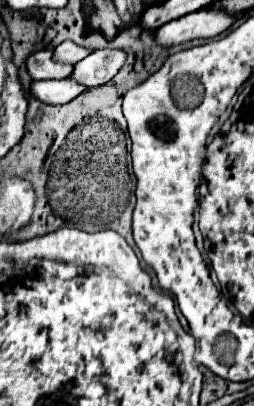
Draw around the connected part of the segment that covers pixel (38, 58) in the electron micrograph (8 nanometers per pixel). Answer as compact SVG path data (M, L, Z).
M39 50L27 56L25 60L27 72L31 80L51 80L51 78L67 78L71 74L71 64L55 64L51 50Z

